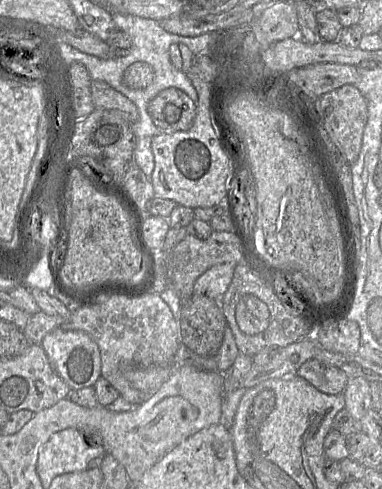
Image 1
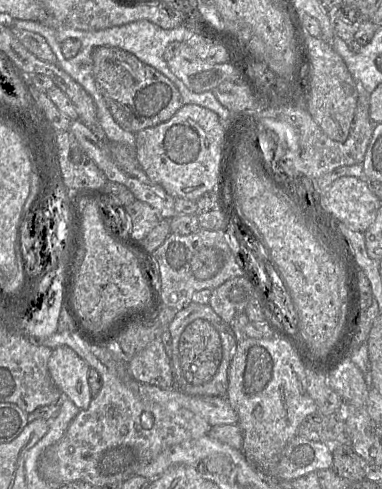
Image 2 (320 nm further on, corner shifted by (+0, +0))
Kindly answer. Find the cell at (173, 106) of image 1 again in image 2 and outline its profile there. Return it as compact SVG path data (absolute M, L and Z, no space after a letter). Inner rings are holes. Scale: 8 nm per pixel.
M101 46L92 53L93 76L114 120L125 130L136 133L168 121L182 107L176 86L154 67L116 47Z

